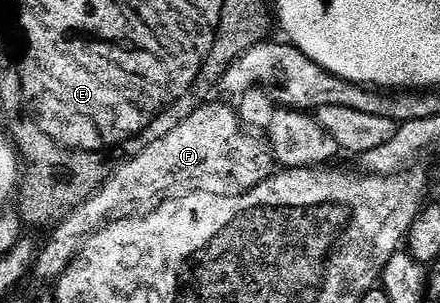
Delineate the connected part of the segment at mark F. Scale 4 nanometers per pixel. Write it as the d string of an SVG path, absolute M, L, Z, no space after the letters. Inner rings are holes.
M211 104L200 105L195 113L189 115L183 122L177 123L177 127L173 127L173 131L169 131L169 135L157 139L157 143L150 143L149 147L145 147L145 151L141 151L141 155L137 155L121 167L117 167L117 171L113 171L113 175L109 175L107 182L88 201L81 203L64 221L56 225L50 232L51 238L38 250L33 266L34 276L37 275L48 283L58 281L59 276L69 267L69 263L73 263L73 259L81 251L81 247L97 230L111 221L136 216L144 207L154 206L168 195L174 194L184 187L194 187L199 191L236 197L247 193L261 182L269 180L276 172L277 162L268 142L262 136L248 131L243 122L239 120L238 112L232 106L230 109L227 105Z

